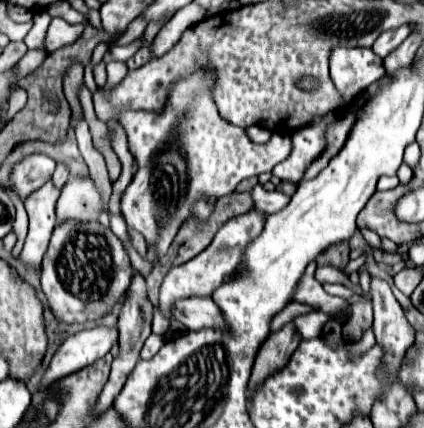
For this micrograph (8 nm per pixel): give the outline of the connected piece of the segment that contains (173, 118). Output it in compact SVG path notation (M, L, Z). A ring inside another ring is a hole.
M200 65L194 73L178 79L170 87L168 99L160 111L134 111L134 113L124 113L124 117L120 117L120 123L124 125L124 131L128 135L128 149L136 161L136 173L122 195L122 217L126 219L128 227L142 233L146 245L154 249L156 259L166 255L178 229L192 215L194 203L198 199L226 197L234 193L236 185L242 179L272 171L276 163L288 159L288 155L292 153L290 135L272 133L270 141L254 143L248 137L246 129L236 127L230 121L222 119L214 101L214 87L216 87L214 69L208 65Z

